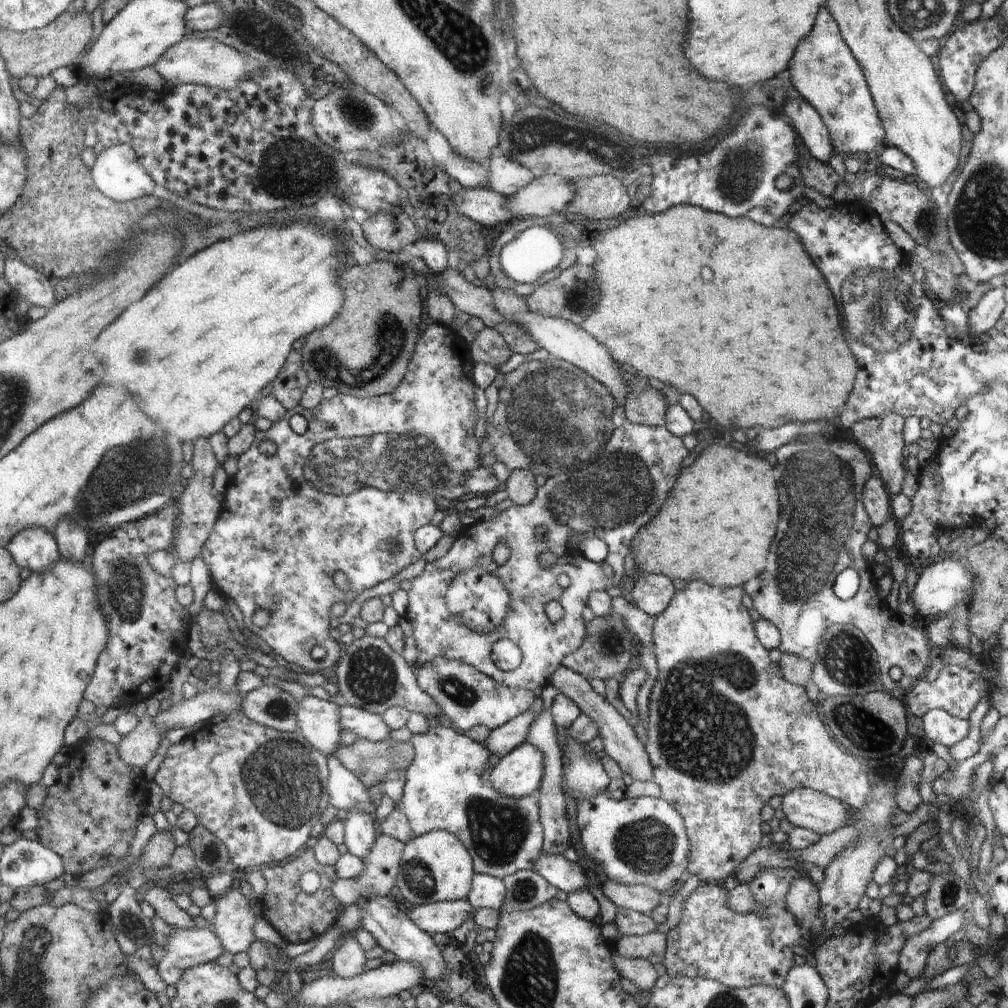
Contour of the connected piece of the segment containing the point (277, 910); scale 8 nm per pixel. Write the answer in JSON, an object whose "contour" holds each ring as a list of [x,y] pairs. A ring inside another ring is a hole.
{"contour":[[[306,849],[300,856],[286,864],[276,864],[276,866],[263,866],[262,876],[266,881],[266,889],[262,897],[259,897],[256,905],[264,920],[272,928],[279,932],[280,936],[290,943],[306,943],[322,937],[329,929],[339,921],[343,915],[345,906],[339,902],[334,894],[334,887],[339,879],[332,866],[314,864],[312,871],[316,871],[320,876],[320,888],[316,894],[306,894],[298,886],[298,880],[304,872],[310,870],[308,862],[314,860],[312,849]]]}

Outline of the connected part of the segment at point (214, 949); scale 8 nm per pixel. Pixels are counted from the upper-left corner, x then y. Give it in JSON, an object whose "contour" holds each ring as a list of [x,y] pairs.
{"contour":[[[172,926],[172,934],[165,948],[167,949],[167,956],[162,963],[158,964],[159,974],[168,985],[176,986],[183,980],[188,970],[215,962],[225,952],[224,946],[221,945],[220,938],[215,931],[197,929],[196,927],[186,929]]]}

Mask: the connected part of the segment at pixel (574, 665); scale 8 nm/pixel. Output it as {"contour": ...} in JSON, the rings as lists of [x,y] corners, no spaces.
{"contour":[[[616,612],[608,617],[595,617],[586,624],[587,639],[582,647],[563,660],[563,667],[579,673],[588,682],[592,679],[623,678],[634,667],[634,660],[640,654],[640,643],[632,637],[623,622]]]}

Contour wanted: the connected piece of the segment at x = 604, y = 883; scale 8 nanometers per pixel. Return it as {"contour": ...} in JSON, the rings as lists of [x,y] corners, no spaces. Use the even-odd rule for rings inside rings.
{"contour":[[[602,878],[599,889],[616,907],[623,907],[649,915],[659,904],[660,894],[641,885],[622,885]]]}

